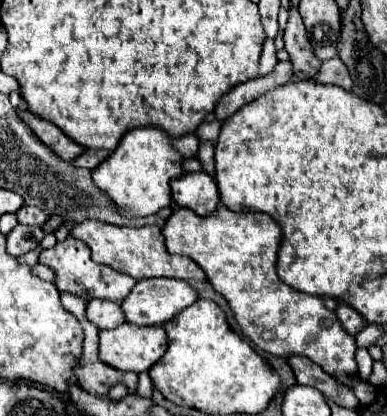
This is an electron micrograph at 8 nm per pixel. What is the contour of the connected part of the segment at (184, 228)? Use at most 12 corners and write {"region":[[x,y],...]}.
{"region":[[177,208],[163,226],[273,356],[357,372],[355,338],[279,280],[279,224]]}

